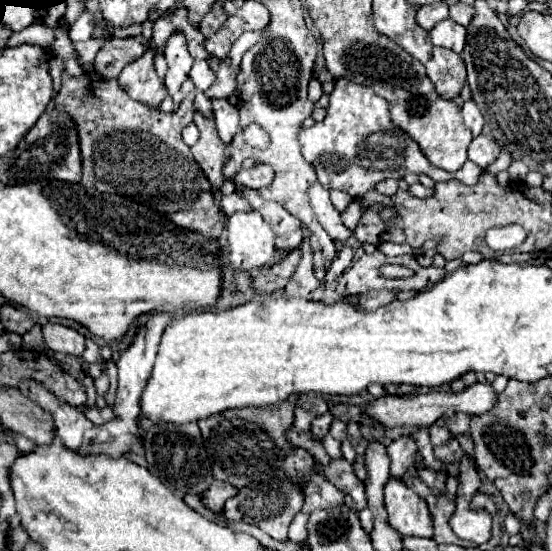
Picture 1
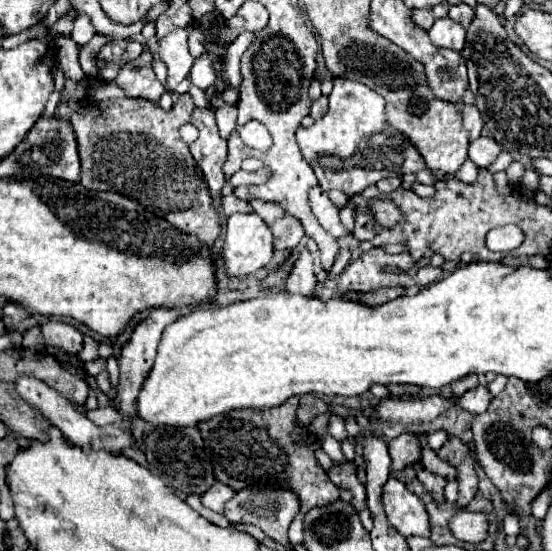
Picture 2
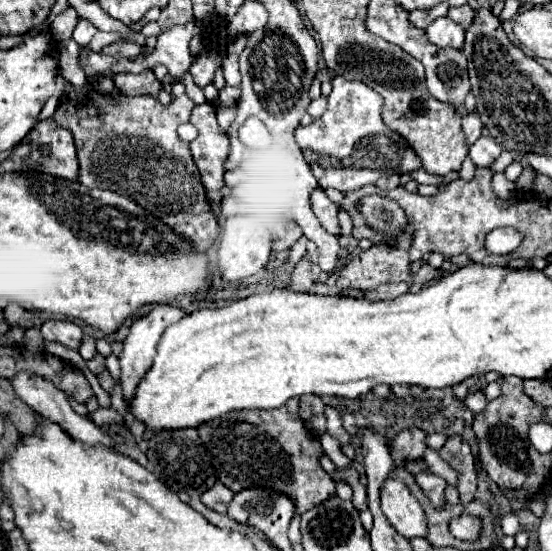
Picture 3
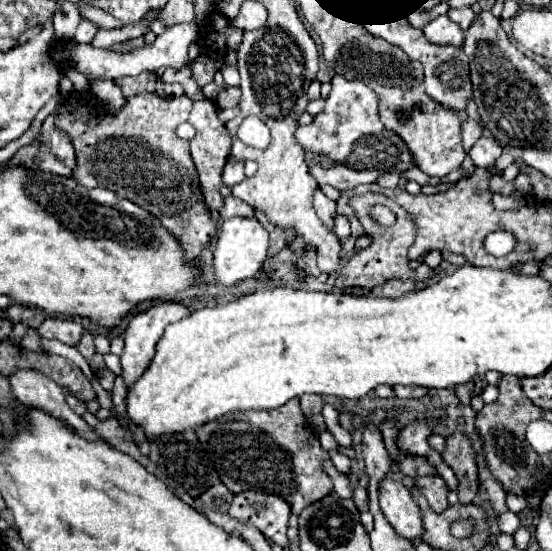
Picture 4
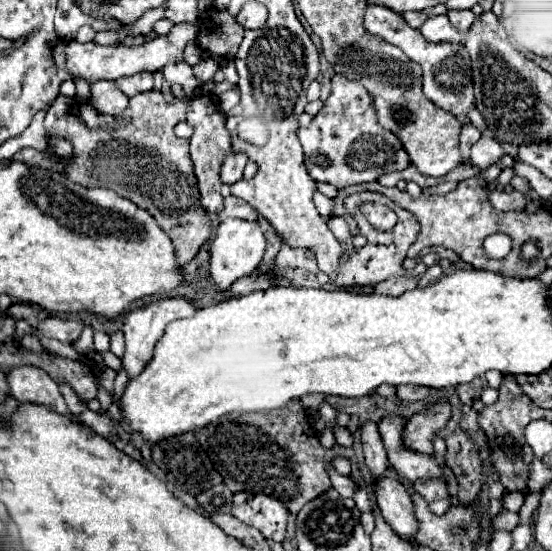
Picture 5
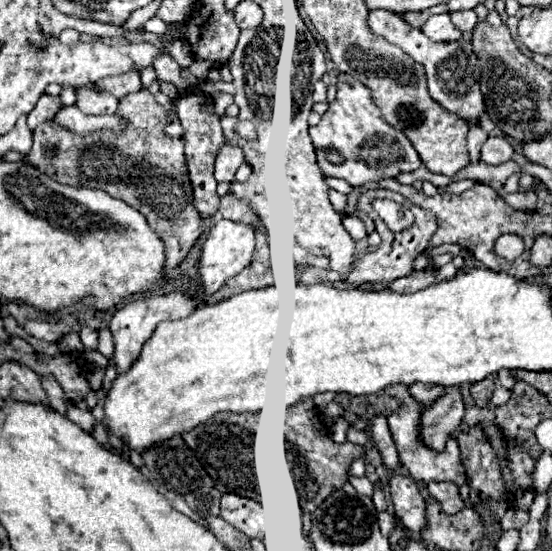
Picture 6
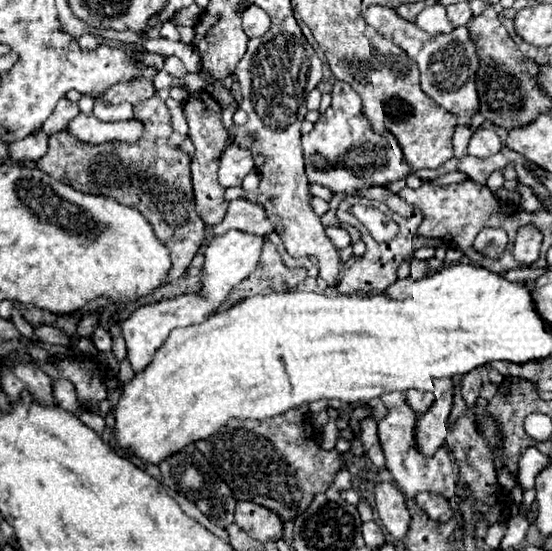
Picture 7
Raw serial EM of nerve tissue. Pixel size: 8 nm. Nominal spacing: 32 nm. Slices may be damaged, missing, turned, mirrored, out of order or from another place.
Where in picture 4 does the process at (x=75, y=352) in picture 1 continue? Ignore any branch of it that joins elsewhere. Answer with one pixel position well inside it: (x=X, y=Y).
(x=69, y=332)

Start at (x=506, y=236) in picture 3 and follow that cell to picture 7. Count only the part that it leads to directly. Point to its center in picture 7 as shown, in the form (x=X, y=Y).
(x=491, y=243)

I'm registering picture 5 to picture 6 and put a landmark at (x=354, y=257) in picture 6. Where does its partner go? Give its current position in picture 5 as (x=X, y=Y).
(x=340, y=258)

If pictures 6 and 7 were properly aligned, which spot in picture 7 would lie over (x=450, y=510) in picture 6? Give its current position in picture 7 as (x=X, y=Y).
(x=440, y=518)

